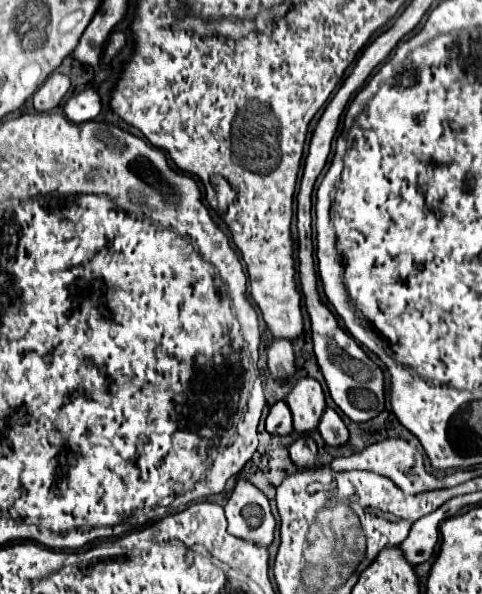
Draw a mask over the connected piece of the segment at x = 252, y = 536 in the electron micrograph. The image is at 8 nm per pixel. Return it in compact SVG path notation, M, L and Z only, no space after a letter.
M247 480L237 482L229 502L225 504L225 516L229 520L229 534L235 538L257 546L269 546L273 542L275 518L269 500Z

